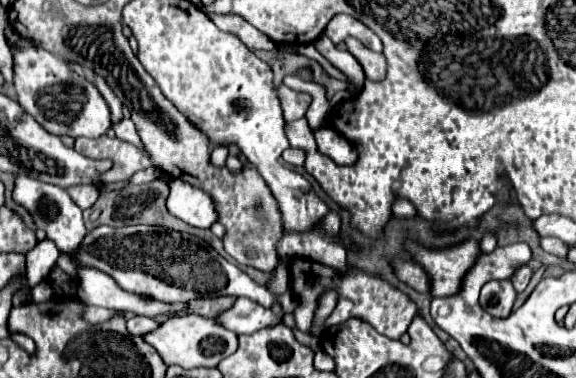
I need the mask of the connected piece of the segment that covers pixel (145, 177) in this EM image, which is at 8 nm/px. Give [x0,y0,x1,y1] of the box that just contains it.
[129,167,162,185]

